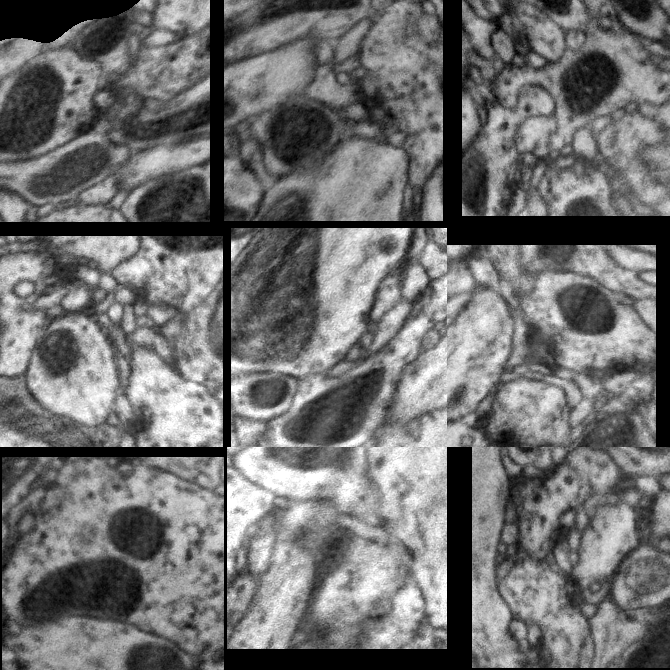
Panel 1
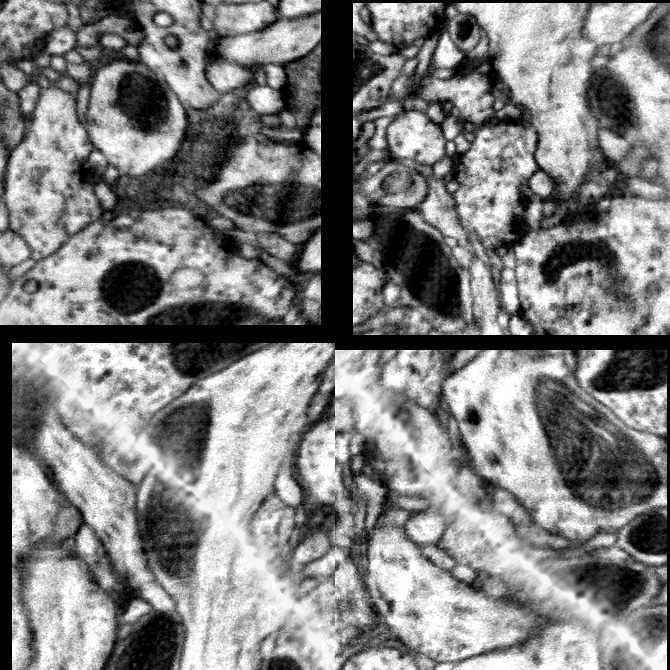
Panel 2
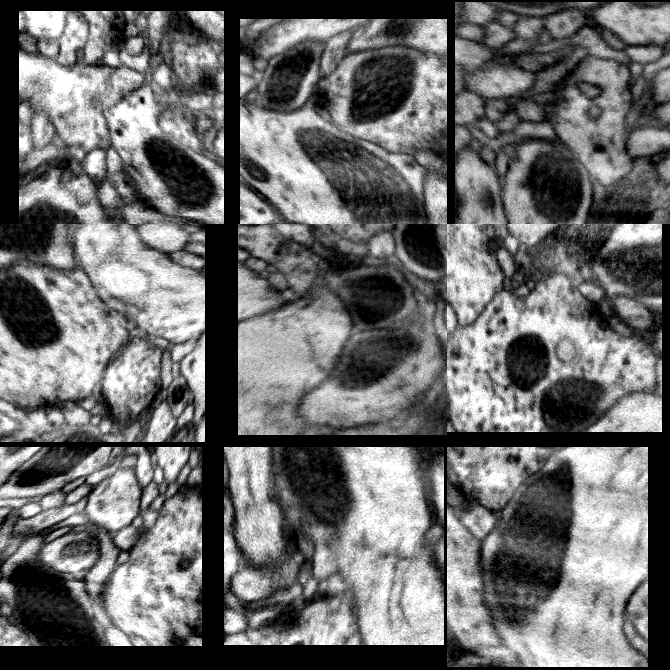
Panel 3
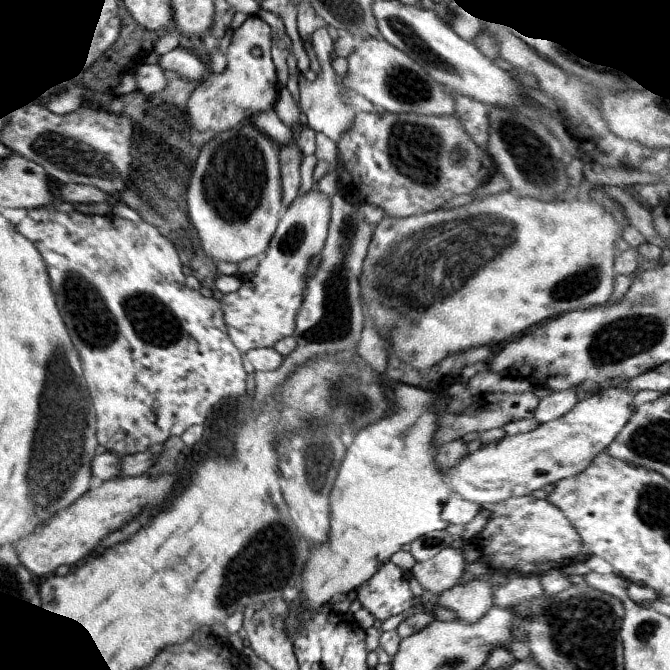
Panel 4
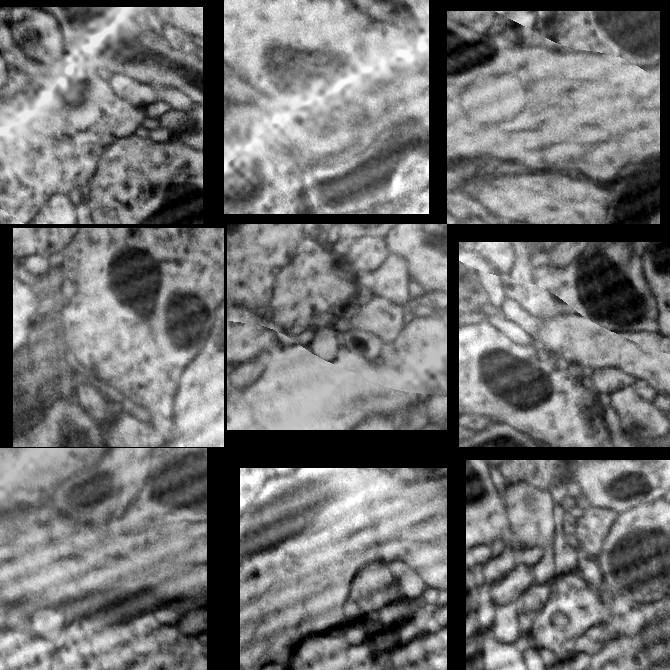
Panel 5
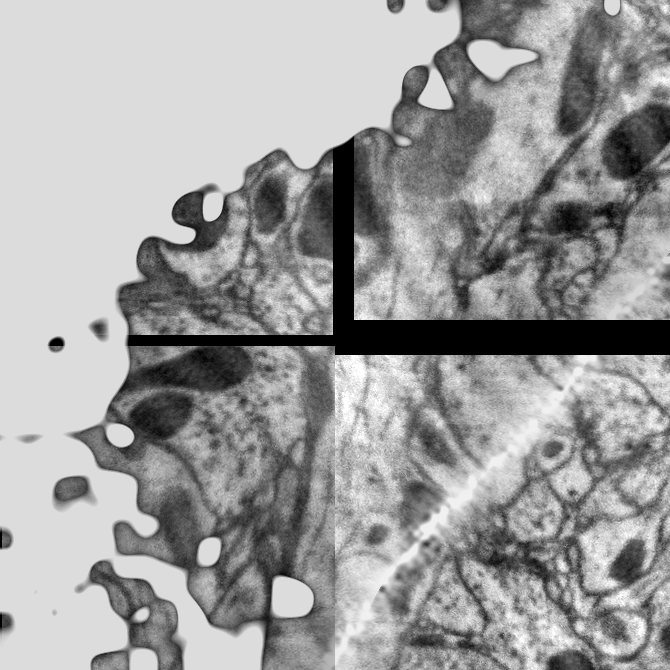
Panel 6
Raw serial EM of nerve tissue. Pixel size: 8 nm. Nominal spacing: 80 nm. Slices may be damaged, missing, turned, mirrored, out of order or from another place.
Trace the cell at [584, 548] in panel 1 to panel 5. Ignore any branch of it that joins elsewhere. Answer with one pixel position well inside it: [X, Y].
[436, 258]

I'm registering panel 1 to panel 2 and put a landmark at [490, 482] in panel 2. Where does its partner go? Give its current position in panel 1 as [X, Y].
[395, 266]

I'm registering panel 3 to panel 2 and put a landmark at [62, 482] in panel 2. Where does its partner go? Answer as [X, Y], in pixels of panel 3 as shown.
[431, 503]

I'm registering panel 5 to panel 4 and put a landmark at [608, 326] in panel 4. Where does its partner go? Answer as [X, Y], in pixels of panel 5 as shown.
[521, 401]

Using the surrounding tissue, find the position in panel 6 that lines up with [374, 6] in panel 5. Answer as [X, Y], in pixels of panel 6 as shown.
[507, 237]

